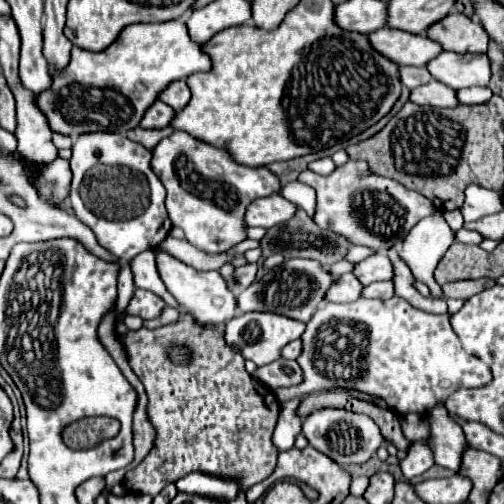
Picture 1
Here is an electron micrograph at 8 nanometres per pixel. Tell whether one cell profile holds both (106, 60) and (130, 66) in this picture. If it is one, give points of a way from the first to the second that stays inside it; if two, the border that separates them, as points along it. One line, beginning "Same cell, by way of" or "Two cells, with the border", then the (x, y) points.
Same cell, by way of (117, 67)

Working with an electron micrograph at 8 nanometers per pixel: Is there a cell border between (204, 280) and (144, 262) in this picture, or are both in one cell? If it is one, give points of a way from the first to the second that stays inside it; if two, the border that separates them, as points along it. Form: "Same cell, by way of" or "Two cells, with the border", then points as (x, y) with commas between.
Two cells, with the border (154, 251), (157, 271), (167, 291), (178, 301), (179, 309)

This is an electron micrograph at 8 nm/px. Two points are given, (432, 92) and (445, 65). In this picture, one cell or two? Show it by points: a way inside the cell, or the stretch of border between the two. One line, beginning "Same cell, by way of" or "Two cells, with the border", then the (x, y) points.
Two cells, with the border (432, 79), (441, 81), (441, 83), (451, 86), (458, 92)

